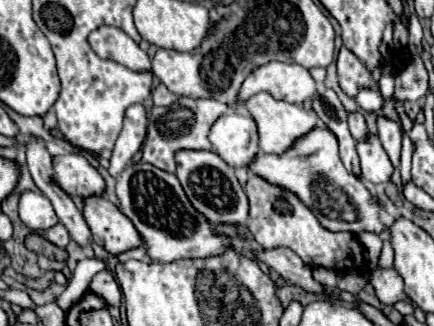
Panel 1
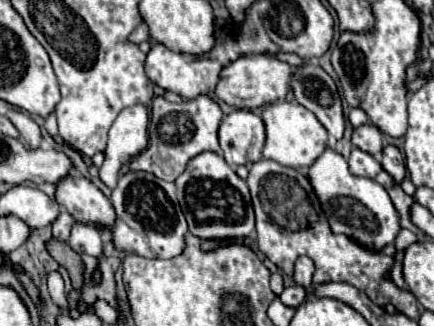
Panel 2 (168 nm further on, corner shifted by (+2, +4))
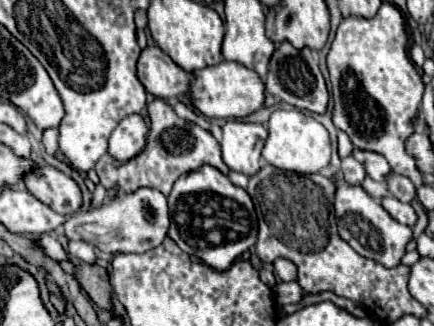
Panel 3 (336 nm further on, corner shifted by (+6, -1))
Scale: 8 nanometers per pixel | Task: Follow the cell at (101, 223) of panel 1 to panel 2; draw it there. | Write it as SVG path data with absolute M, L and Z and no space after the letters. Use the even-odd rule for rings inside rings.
M72 171L66 179L56 185L56 201L66 207L66 211L82 221L102 227L110 233L116 223L116 213L110 199L86 177Z

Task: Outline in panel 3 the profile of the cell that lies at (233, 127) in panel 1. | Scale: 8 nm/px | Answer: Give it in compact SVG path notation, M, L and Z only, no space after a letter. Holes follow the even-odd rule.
M228 120L222 126L222 158L228 168L254 176L262 168L260 152L268 130L262 124L250 124L242 120Z

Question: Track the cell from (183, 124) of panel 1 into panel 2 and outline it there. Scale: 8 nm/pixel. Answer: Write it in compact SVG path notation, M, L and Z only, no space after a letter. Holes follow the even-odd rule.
M208 95L184 99L182 103L168 103L164 97L156 97L152 103L152 117L148 125L150 143L142 153L138 153L132 159L130 169L148 171L160 179L174 181L194 155L202 151L220 151L218 137L216 137L220 119L222 119L222 109Z

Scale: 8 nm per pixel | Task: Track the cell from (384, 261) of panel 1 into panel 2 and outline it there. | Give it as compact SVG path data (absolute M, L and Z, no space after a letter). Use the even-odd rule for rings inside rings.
M402 229L402 231L398 233L398 237L396 237L394 247L396 247L398 251L404 251L404 249L406 249L410 243L414 243L414 241L418 241L418 235L412 233L412 231L408 231L408 229Z

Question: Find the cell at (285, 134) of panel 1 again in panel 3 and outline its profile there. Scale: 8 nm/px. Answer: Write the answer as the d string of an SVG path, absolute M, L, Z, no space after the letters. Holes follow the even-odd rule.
M274 110L268 124L268 138L262 150L262 158L280 168L290 170L298 174L314 174L320 172L330 162L330 136L326 128L314 120L312 116L300 112L300 110Z

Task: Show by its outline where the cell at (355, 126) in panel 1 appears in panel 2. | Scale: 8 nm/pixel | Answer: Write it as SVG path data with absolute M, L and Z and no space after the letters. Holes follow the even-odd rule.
M364 123L354 129L352 143L362 151L378 155L382 151L382 133L372 123Z

